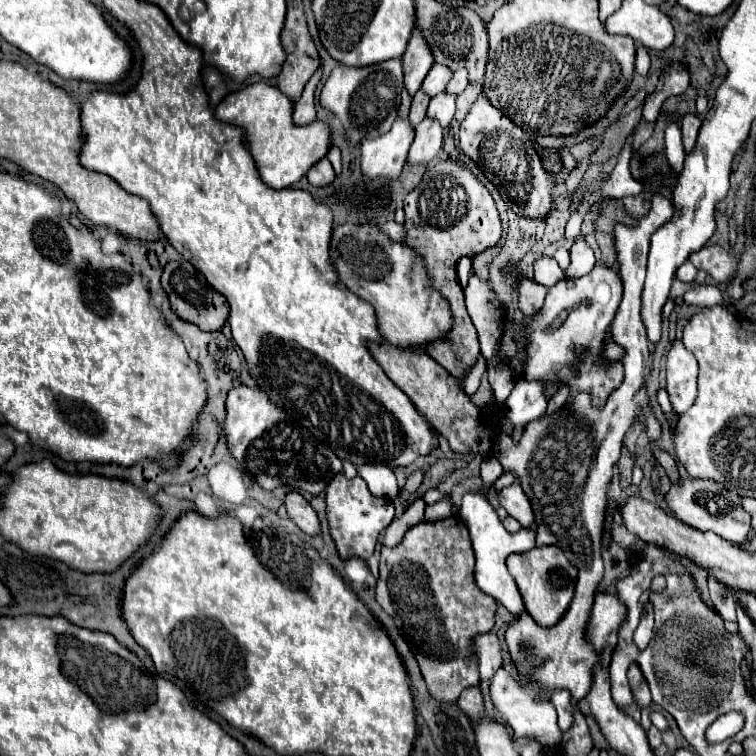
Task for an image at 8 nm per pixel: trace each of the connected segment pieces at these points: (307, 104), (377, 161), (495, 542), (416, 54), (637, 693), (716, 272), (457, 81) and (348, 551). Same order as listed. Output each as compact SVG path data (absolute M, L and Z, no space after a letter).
M322 68L316 70L316 74L310 78L310 82L306 84L302 98L294 104L294 122L296 124L310 124L316 120L316 106L314 106L314 92L316 86L322 78Z
M396 118L390 132L374 138L374 140L362 140L362 156L360 156L360 164L362 164L362 172L370 178L398 178L402 172L402 166L406 162L406 152L410 148L414 140L414 128L410 124L408 118Z
M494 456L482 460L482 486L478 490L474 490L474 492L466 492L464 494L464 500L462 500L462 506L460 506L460 518L464 518L464 522L466 522L468 530L470 530L472 546L474 546L474 552L476 552L476 570L474 570L476 584L480 586L482 592L494 596L500 604L504 604L504 608L514 618L518 618L518 616L522 616L526 612L526 608L524 608L524 602L522 602L522 596L520 596L520 590L518 590L514 578L506 570L506 558L512 552L532 550L536 544L534 544L534 530L532 528L526 528L526 530L522 528L516 534L506 532L506 528L498 520L498 514L494 512L492 504L486 498L486 490L494 484L494 480L502 472L504 470L502 470L502 466L498 464L498 460Z
M414 28L412 32L406 54L402 56L402 64L404 64L404 84L410 96L414 96L416 90L422 86L422 80L426 78L428 70L434 64L430 46L426 44L426 40L422 40L422 32L418 32L418 28Z
M630 664L630 668L628 668L628 682L630 682L630 686L632 686L636 704L640 704L640 706L650 706L650 702L652 702L652 698L650 698L650 688L648 688L646 678L644 678L642 670L638 668L638 664Z
M704 246L702 250L690 256L690 262L698 270L706 270L720 284L726 284L728 280L732 280L738 264L736 256L728 254L722 246Z
M454 70L454 72L452 72L452 78L450 78L450 82L448 82L446 88L448 88L448 92L452 90L454 94L460 94L460 92L468 86L468 82L470 82L470 80L468 80L468 72L466 72L466 70Z
M338 474L326 488L326 504L328 504L328 524L330 524L330 532L332 538L336 542L336 548L340 552L342 558L350 558L350 556L358 556L368 560L376 548L378 536L380 532L394 520L394 504L390 500L382 500L382 498L374 498L368 490L366 484L360 478L348 480L344 474Z

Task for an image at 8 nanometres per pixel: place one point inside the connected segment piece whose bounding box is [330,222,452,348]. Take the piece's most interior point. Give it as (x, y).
(411, 313)

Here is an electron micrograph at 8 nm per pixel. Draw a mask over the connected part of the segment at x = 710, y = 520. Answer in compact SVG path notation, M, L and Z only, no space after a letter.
M680 476L678 485L671 485L666 504L684 524L702 532L714 532L734 544L744 544L748 540L748 532L752 530L750 514L742 510L742 498L714 480L692 480L688 476Z

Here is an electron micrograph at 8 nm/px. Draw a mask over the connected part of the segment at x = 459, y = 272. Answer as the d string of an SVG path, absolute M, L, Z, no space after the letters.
M462 256L458 260L458 266L456 266L456 278L458 278L458 284L462 288L466 288L470 274L472 274L472 258L470 256Z

